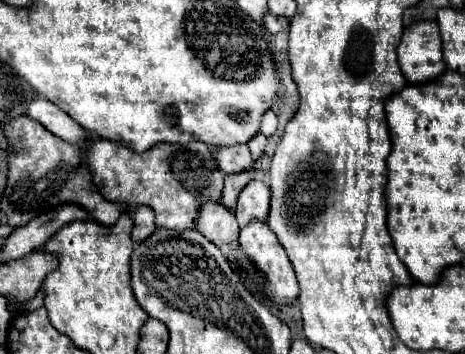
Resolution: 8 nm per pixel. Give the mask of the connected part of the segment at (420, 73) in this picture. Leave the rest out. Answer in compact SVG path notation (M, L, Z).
M421 20L407 26L397 48L397 58L405 80L411 84L433 80L445 72L437 22Z

